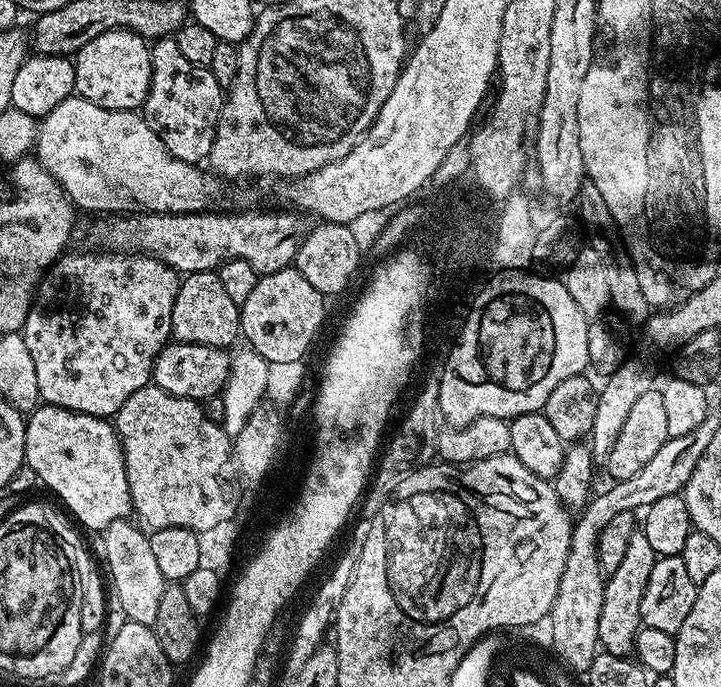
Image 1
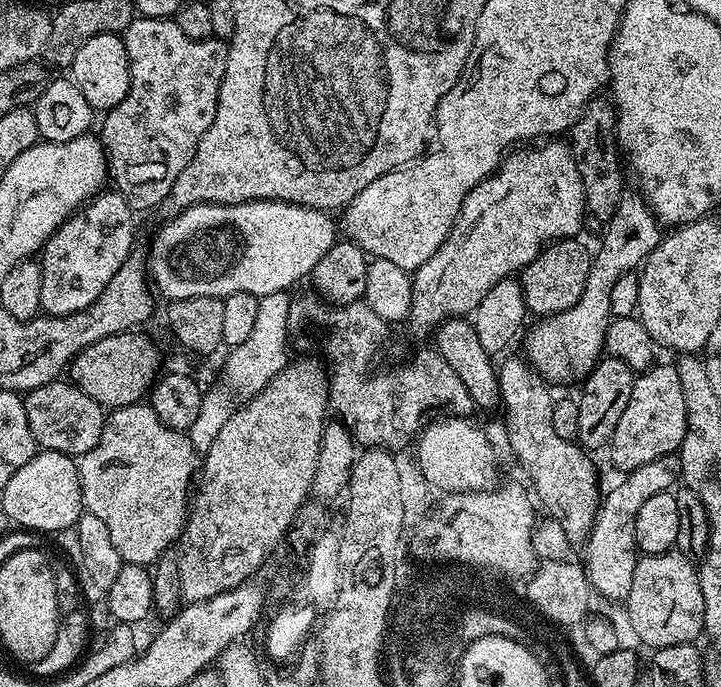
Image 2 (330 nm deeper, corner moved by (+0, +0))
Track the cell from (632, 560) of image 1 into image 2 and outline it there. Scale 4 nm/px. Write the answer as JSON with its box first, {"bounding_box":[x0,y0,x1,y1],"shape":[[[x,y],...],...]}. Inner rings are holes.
{"bounding_box":[496,356,602,537],"shape":[[[512,356],[499,361],[496,374],[508,444],[525,474],[532,479],[535,499],[548,507],[547,515],[556,520],[568,536],[587,537],[602,499],[602,489],[596,485],[596,464],[579,443],[554,434],[554,396],[548,393],[550,385],[527,359],[524,360]]]}

